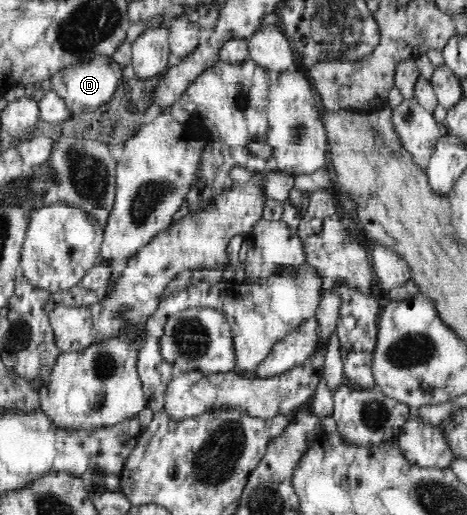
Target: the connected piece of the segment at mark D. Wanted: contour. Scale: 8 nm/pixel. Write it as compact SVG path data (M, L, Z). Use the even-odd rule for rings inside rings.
M99 55L93 60L61 69L51 77L54 92L65 99L67 107L73 111L73 118L81 114L93 113L101 105L108 103L114 96L119 85L123 82L123 69L112 56Z

